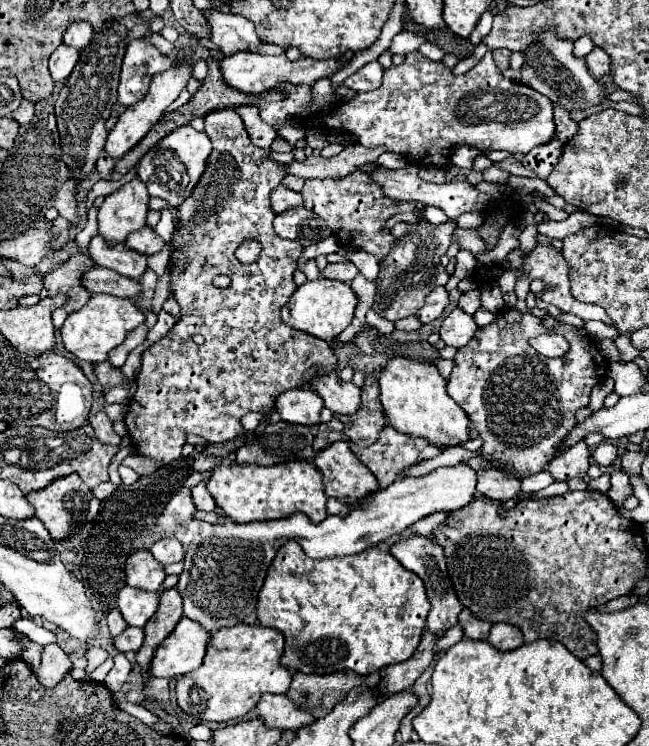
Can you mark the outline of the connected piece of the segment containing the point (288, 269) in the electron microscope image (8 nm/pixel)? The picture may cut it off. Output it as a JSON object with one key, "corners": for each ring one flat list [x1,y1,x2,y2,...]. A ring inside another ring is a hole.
{"corners":[[234,108,206,114,204,132,212,140,212,154,192,196,176,208,178,222,170,240,170,296,180,304,182,316,172,332,142,352,142,368,136,378,138,388,124,420,136,454,158,464,180,458,186,434,202,436,212,444,242,436,246,432,240,422,244,414,270,412,274,408,274,396,288,388,302,386,304,374,312,368,316,374,338,370,338,358,328,342,294,330,280,320,280,308,296,290,292,276,304,252,302,244,280,238,272,228,276,214,270,208,270,192,282,184,288,174,286,166,270,158,272,150,258,148,250,142,244,122],[246,238,262,244,262,252,254,264,240,264,234,256,236,246],[216,276,228,276,230,286,218,288,214,284]]}

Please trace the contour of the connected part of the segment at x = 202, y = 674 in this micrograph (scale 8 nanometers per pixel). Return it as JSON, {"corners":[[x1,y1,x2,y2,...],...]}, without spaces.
{"corners":[[236,624,220,628,216,636,210,636,208,652,198,670,184,674,176,684,178,706,198,718,212,722,228,722,248,714,260,696,266,692,286,694,292,682,292,674,280,664,284,652,284,638,278,630,266,626]]}

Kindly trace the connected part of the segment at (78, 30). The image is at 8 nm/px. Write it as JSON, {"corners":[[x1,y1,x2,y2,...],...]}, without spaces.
{"corners":[[74,22,68,26,64,42,70,44,72,48,78,48,78,52,82,52,82,48,86,48,86,44,90,44,92,38,94,38,94,30,88,22]]}

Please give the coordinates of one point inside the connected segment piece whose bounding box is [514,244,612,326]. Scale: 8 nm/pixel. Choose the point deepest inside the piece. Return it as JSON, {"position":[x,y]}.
{"position":[546,263]}

